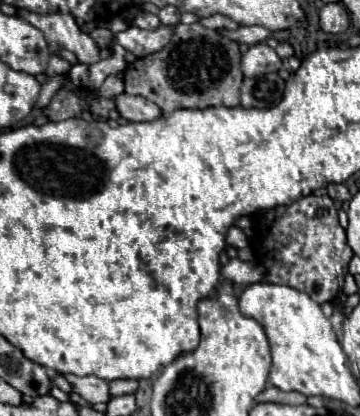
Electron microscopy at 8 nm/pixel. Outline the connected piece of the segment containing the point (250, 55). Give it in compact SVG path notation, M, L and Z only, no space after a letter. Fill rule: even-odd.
M266 42L250 46L242 56L242 72L248 78L276 72L280 66L282 66L282 60L274 52L274 48L270 48Z

